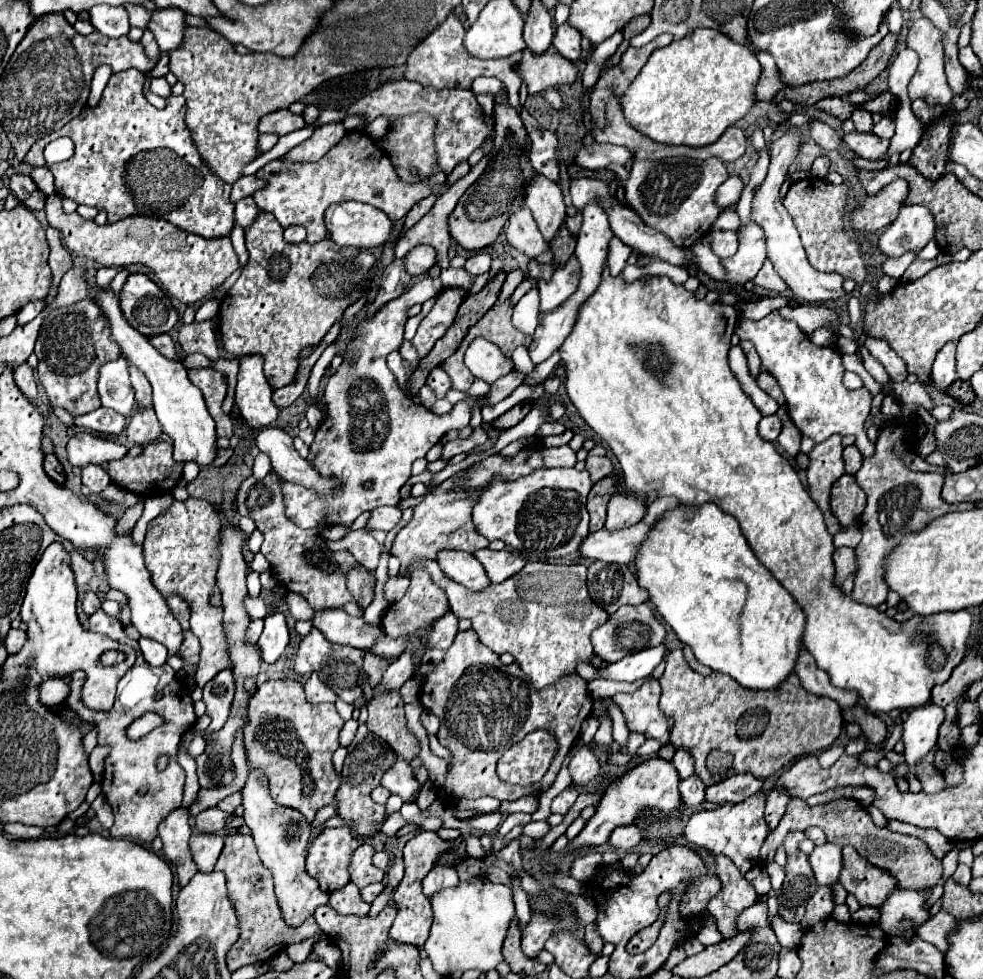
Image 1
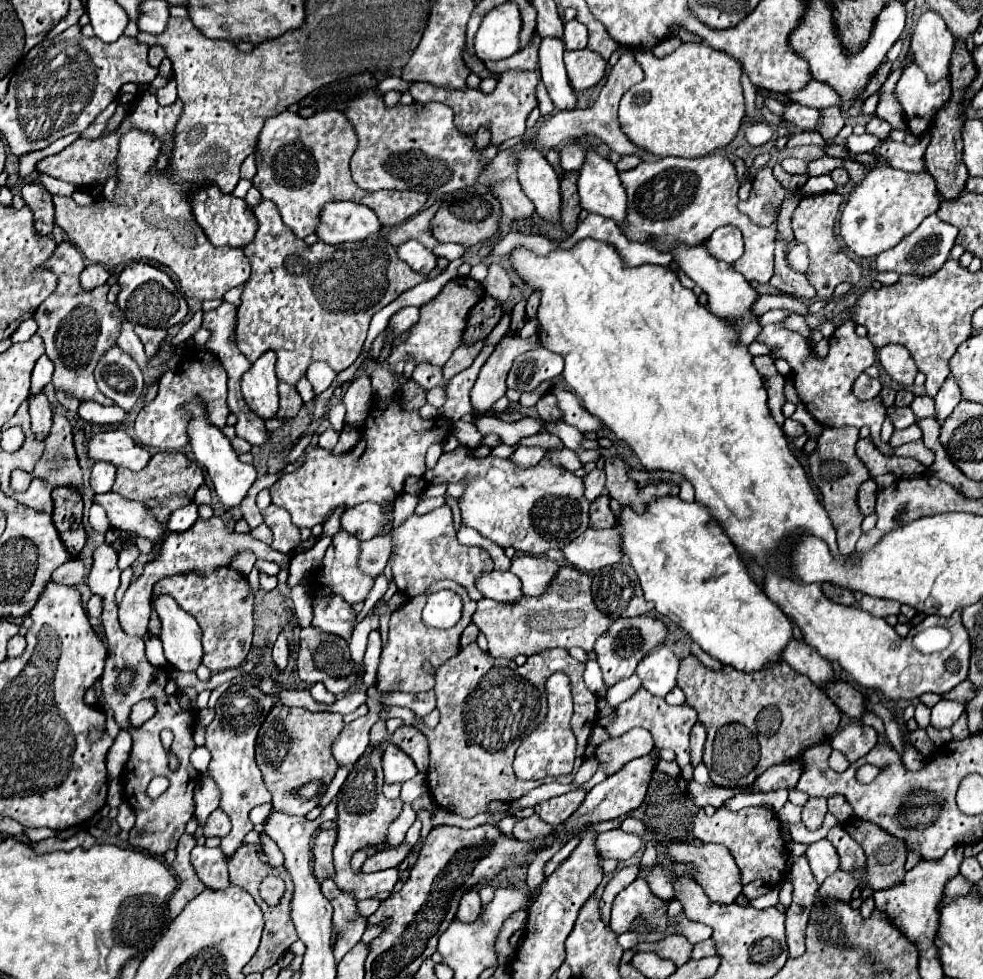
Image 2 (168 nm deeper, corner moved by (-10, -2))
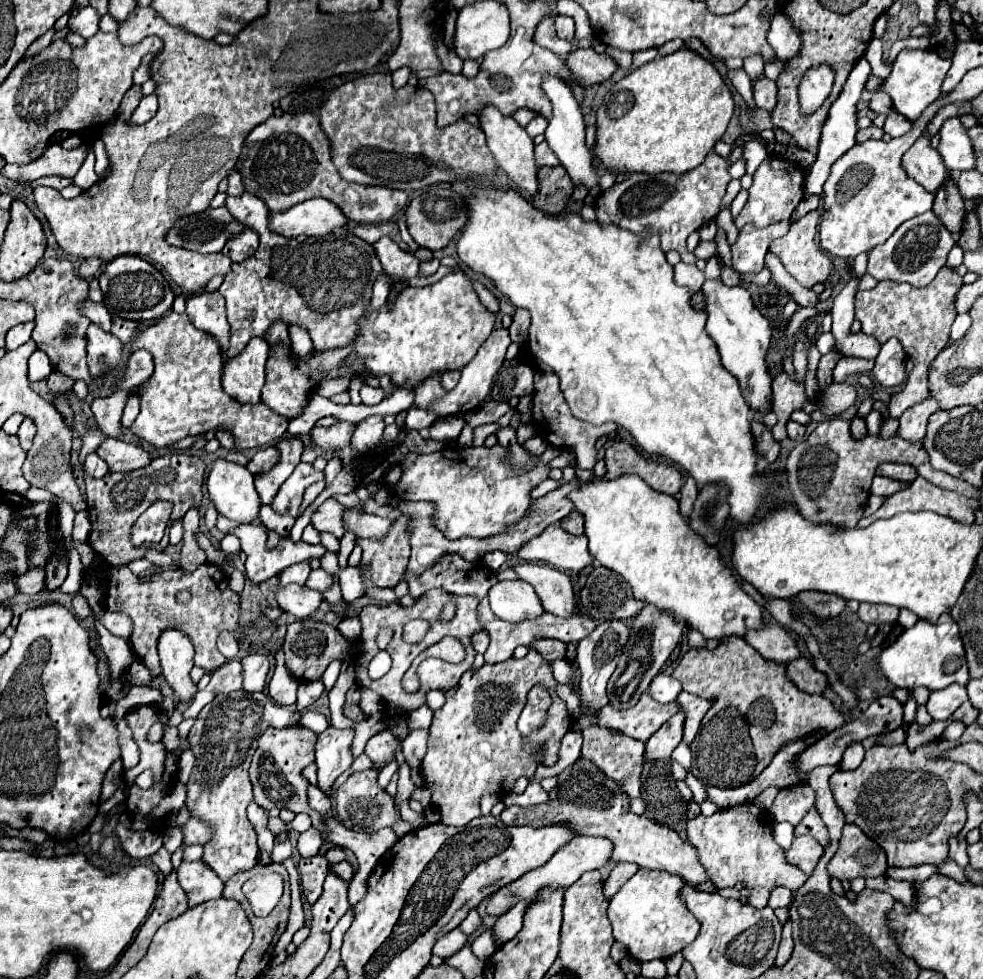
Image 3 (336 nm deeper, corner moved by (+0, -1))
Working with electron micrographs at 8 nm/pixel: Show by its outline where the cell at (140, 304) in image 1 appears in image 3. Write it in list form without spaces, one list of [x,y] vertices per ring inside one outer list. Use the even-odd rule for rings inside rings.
[[[119,256],[111,260],[105,272],[99,276],[99,284],[103,292],[103,304],[107,304],[107,310],[113,316],[125,320],[157,320],[173,306],[173,292],[163,274],[139,256]]]

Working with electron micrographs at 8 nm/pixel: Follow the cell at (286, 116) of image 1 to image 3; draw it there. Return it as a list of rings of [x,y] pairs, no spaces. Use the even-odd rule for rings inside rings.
[[[311,112],[271,116],[251,130],[237,160],[237,170],[243,176],[245,190],[261,198],[271,212],[285,212],[307,198],[321,196],[335,202],[357,224],[381,224],[401,212],[409,200],[403,190],[345,182],[331,160],[331,140]]]

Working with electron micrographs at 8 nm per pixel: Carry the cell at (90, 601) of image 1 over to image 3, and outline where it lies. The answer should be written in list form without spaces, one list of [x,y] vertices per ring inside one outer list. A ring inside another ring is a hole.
[[[75,594],[75,598],[73,598],[73,610],[75,610],[75,614],[77,614],[79,618],[91,616],[91,608],[89,608],[89,604],[87,604],[87,598],[81,596],[81,594]]]

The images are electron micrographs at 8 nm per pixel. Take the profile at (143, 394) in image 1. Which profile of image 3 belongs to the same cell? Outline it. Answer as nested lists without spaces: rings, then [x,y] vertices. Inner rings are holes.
[[[87,300],[87,302],[83,302],[81,312],[83,312],[93,324],[99,324],[99,328],[103,328],[105,332],[111,330],[111,314],[107,312],[107,308],[105,308],[103,304],[95,304],[95,302]]]

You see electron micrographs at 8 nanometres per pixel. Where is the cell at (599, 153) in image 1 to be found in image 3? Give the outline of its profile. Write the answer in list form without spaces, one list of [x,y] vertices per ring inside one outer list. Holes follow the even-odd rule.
[[[541,142],[539,146],[535,146],[535,162],[537,166],[557,166],[559,164],[557,156],[551,152],[547,142]]]

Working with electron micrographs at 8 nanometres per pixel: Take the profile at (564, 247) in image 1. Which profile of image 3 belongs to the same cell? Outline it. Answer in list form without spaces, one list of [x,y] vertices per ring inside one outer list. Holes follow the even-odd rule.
[[[563,166],[555,168],[539,168],[539,194],[533,198],[533,206],[547,214],[561,214],[571,200],[573,194],[573,182],[567,176],[567,170]]]

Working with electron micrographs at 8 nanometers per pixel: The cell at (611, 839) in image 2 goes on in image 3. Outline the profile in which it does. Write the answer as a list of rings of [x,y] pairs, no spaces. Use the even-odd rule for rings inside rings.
[[[575,836],[571,842],[567,842],[563,848],[559,848],[551,856],[551,860],[547,864],[543,864],[543,866],[527,872],[519,880],[515,880],[515,882],[507,884],[505,888],[497,890],[493,894],[493,900],[487,904],[487,912],[491,916],[501,916],[509,908],[513,908],[517,904],[517,900],[521,900],[521,898],[525,898],[531,904],[535,900],[539,888],[545,888],[545,886],[549,886],[549,888],[565,886],[567,888],[569,884],[573,884],[575,880],[579,880],[583,872],[587,872],[587,870],[599,870],[601,866],[605,866],[611,860],[611,852],[613,852],[613,844],[611,844],[611,840],[607,840],[603,836],[601,838],[599,836]],[[513,892],[515,892],[515,898],[511,898]]]

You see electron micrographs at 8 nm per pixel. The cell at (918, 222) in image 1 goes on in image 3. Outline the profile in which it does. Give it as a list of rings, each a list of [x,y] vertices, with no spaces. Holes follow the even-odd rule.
[[[925,212],[921,216],[903,222],[885,244],[875,246],[869,252],[867,274],[871,274],[877,280],[893,280],[893,282],[909,282],[913,286],[925,286],[947,262],[947,254],[953,246],[955,246],[953,234],[941,224],[941,220],[933,212]]]

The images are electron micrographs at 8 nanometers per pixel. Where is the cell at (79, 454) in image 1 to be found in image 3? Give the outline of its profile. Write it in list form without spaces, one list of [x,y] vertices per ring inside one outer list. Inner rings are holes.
[[[105,438],[95,452],[107,462],[111,472],[129,472],[143,468],[151,462],[149,454],[141,446],[117,438]]]

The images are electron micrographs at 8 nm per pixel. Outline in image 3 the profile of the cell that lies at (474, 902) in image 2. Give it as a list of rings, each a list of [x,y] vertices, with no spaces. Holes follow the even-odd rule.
[[[473,908],[473,912],[469,912],[467,914],[467,918],[459,924],[459,928],[465,932],[465,934],[473,934],[477,928],[479,928],[479,924],[481,924],[481,918],[479,918],[479,914],[475,912],[475,908]]]

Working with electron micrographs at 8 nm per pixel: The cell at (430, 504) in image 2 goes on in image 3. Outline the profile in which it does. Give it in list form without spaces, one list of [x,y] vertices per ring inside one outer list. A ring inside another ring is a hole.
[[[399,516],[385,540],[361,540],[357,544],[363,548],[363,562],[371,566],[371,576],[377,586],[393,588],[409,562],[409,538],[411,532],[407,528],[407,516]]]

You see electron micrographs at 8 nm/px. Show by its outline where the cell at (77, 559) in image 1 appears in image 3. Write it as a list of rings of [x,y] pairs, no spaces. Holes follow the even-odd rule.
[[[31,568],[27,574],[17,578],[17,586],[25,594],[37,594],[39,590],[45,588],[45,568]]]

